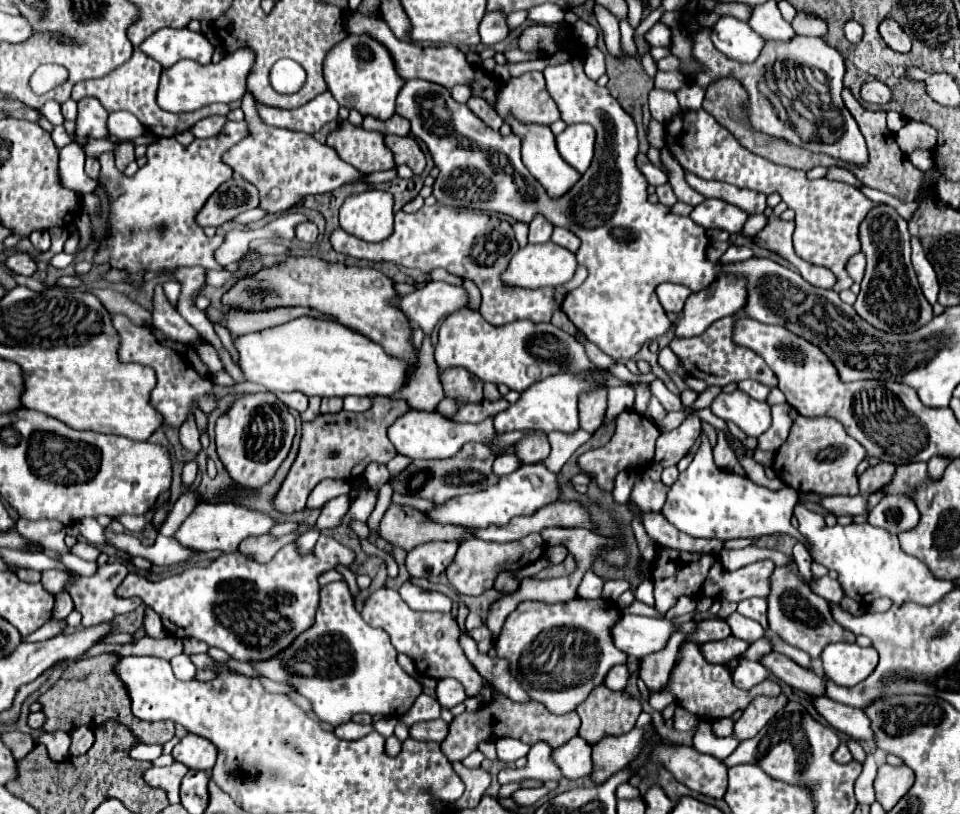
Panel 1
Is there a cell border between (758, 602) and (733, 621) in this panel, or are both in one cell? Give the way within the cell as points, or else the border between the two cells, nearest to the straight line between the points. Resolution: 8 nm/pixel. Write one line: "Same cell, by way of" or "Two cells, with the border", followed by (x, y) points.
Two cells, with the border (737, 612), (740, 613), (740, 615), (743, 615), (744, 617), (757, 621), (767, 632)

